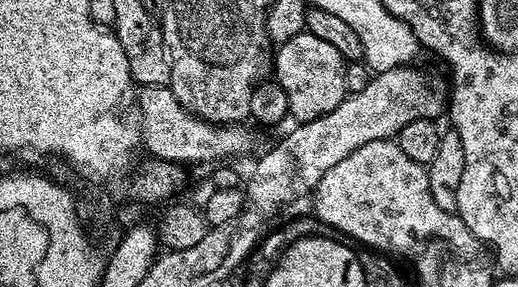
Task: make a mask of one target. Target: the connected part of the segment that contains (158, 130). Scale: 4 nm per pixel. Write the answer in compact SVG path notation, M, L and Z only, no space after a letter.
M154 85L144 87L140 92L140 113L144 116L142 124L142 145L149 149L157 161L177 161L180 165L191 167L202 161L219 162L219 157L236 157L248 153L256 145L256 137L247 124L211 125L208 121L186 111L174 99L171 88Z

